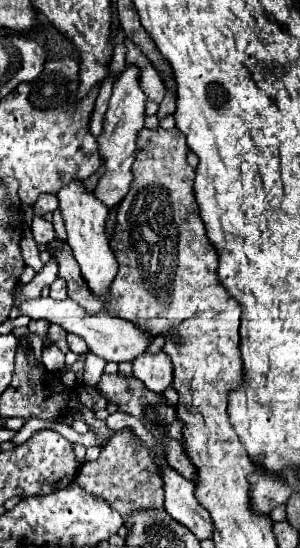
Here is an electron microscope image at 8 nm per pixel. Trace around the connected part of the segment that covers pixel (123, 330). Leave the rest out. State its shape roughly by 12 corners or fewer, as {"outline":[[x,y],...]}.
{"outline":[[66,298],[24,300],[20,314],[60,324],[108,362],[132,362],[152,344],[138,324],[88,316]]}

